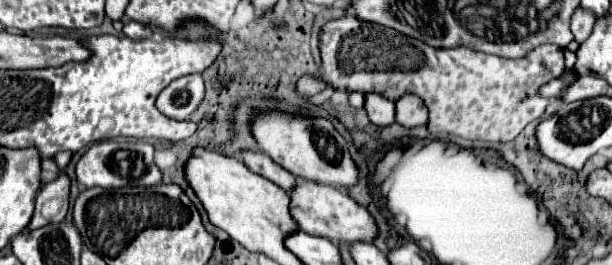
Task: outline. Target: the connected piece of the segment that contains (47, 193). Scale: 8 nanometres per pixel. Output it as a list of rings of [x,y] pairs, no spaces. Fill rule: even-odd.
[[[60,174],[56,180],[48,182],[36,196],[36,210],[30,224],[26,226],[26,232],[64,220],[68,212],[68,192],[70,180],[66,174]]]

